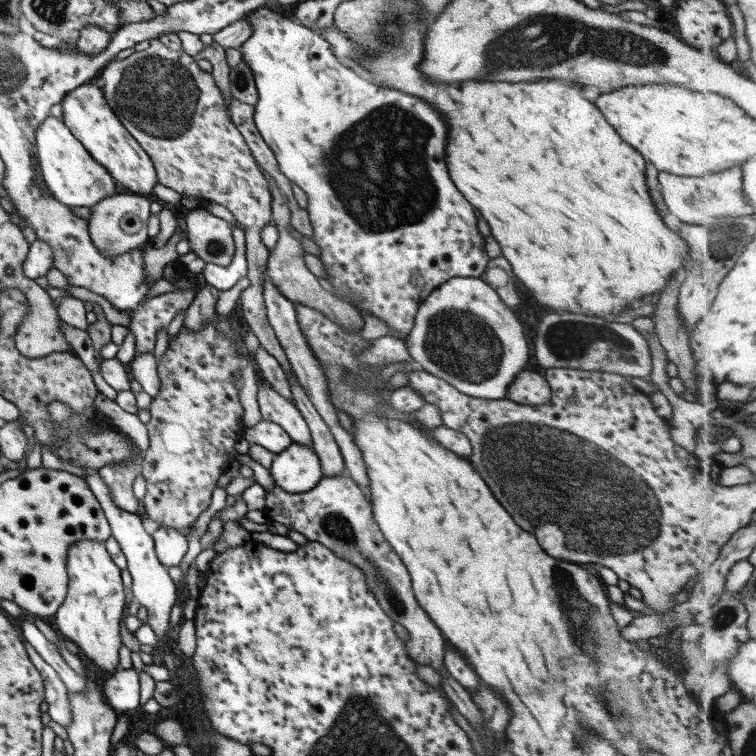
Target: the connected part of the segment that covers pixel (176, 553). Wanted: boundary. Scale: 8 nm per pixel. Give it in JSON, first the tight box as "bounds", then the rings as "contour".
{"bounds":[151,526,188,566],"contour":[[[158,526],[151,534],[154,542],[154,553],[164,566],[178,566],[186,553],[188,542],[177,529]]]}

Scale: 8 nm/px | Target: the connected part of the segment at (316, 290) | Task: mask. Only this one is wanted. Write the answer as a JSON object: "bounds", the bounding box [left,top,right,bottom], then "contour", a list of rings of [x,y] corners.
{"bounds":[255,162,363,333],"contour":[[[255,162],[258,169],[262,172],[262,176],[267,182],[267,187],[270,191],[270,215],[275,221],[274,227],[277,229],[277,242],[273,249],[268,252],[268,260],[266,261],[266,274],[271,279],[271,282],[277,287],[280,295],[283,295],[292,304],[301,303],[308,307],[313,307],[317,312],[324,314],[333,322],[336,322],[343,330],[348,333],[357,333],[363,326],[363,319],[361,319],[360,312],[347,301],[342,301],[339,297],[335,297],[328,291],[324,291],[319,283],[317,283],[316,276],[313,276],[305,266],[303,255],[306,253],[301,248],[301,243],[289,232],[289,208],[285,202],[285,197],[279,192],[279,188],[275,186],[275,182],[271,180],[271,176],[267,174],[259,163]]]}

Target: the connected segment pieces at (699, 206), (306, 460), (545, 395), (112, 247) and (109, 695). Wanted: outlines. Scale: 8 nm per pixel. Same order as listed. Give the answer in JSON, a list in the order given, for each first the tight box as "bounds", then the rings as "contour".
[{"bounds":[656,166,755,225],"contour":[[[742,166],[727,168],[711,176],[678,177],[658,172],[656,180],[661,186],[661,195],[666,210],[670,212],[674,222],[699,225],[702,221],[715,222],[723,217],[743,217],[743,214],[752,215],[755,212],[745,194]]]},{"bounds":[268,442,322,494],"contour":[[[293,442],[274,455],[268,471],[274,484],[289,494],[311,490],[322,477],[319,459],[312,447]]]},{"bounds":[505,371,551,407],"contour":[[[521,371],[507,386],[505,399],[535,407],[546,403],[550,396],[551,390],[541,375],[532,371]]]},{"bounds":[86,193,151,257],"contour":[[[134,193],[113,194],[90,208],[90,215],[86,220],[88,235],[91,239],[90,243],[95,246],[99,254],[103,254],[105,257],[117,257],[117,254],[125,254],[148,240],[146,222],[150,215],[151,199]]]},{"bounds":[102,669,139,711],"contour":[[[135,669],[115,671],[102,683],[102,693],[113,710],[131,711],[139,705],[139,680]]]}]

